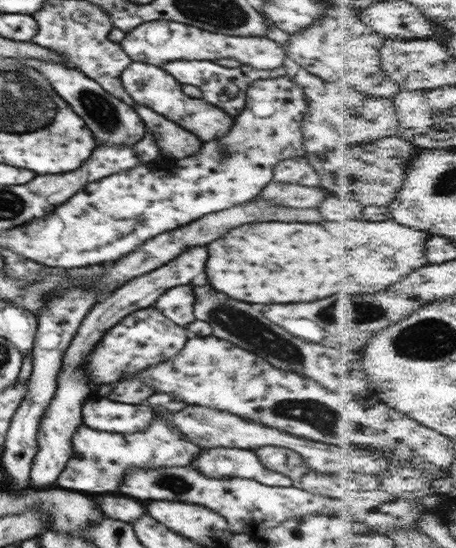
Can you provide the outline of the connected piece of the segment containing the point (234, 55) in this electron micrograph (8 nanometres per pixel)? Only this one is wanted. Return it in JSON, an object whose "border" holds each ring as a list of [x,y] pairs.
{"border":[[[149,21],[142,23],[126,33],[120,45],[130,56],[133,62],[162,63],[176,60],[216,61],[216,59],[236,59],[244,65],[252,65],[254,69],[274,69],[283,65],[285,51],[278,47],[278,43],[266,37],[234,37],[234,35],[222,35],[222,33],[210,33],[202,31],[192,25],[184,23],[170,23],[170,21]]]}

